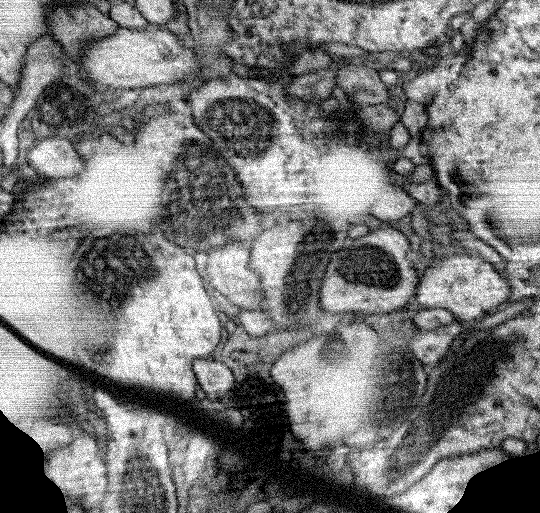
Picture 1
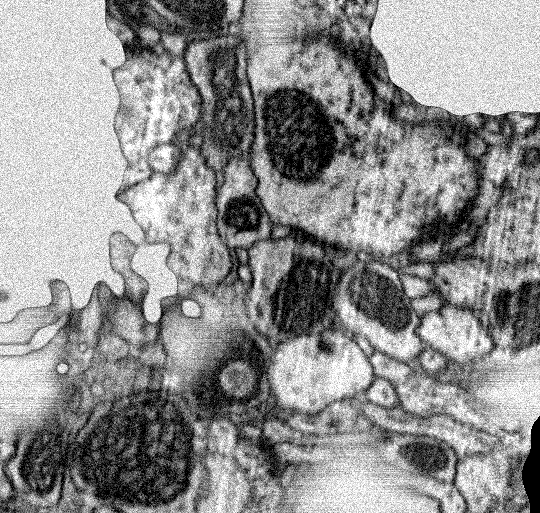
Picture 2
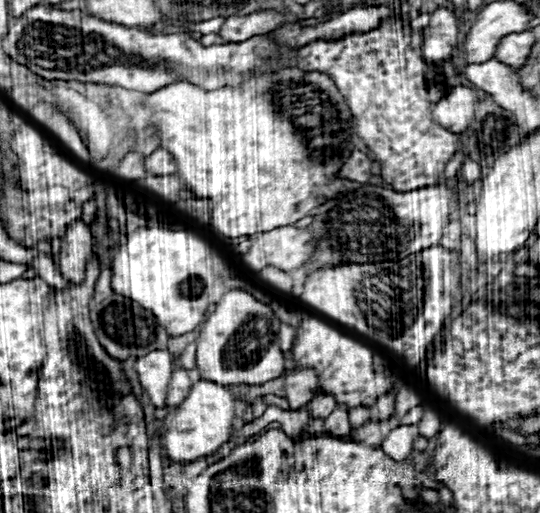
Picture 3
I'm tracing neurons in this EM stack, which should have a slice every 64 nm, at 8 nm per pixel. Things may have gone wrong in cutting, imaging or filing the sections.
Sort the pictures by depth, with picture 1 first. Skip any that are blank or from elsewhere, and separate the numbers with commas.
1, 3, 2

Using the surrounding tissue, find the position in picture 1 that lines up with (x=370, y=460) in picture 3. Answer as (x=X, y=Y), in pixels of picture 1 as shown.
(x=444, y=106)

